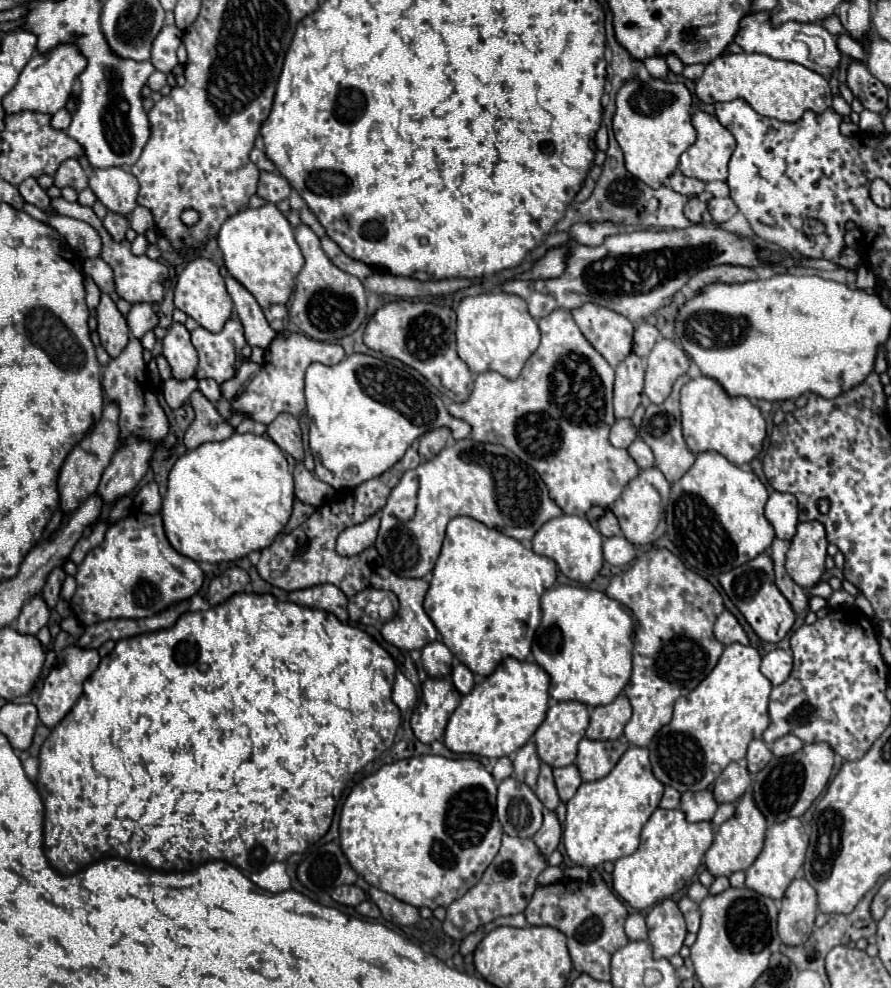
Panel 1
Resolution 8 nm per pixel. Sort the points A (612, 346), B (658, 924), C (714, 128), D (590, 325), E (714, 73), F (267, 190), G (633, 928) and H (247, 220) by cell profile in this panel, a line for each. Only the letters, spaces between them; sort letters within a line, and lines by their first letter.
A D
B
C
E
F
G
H

